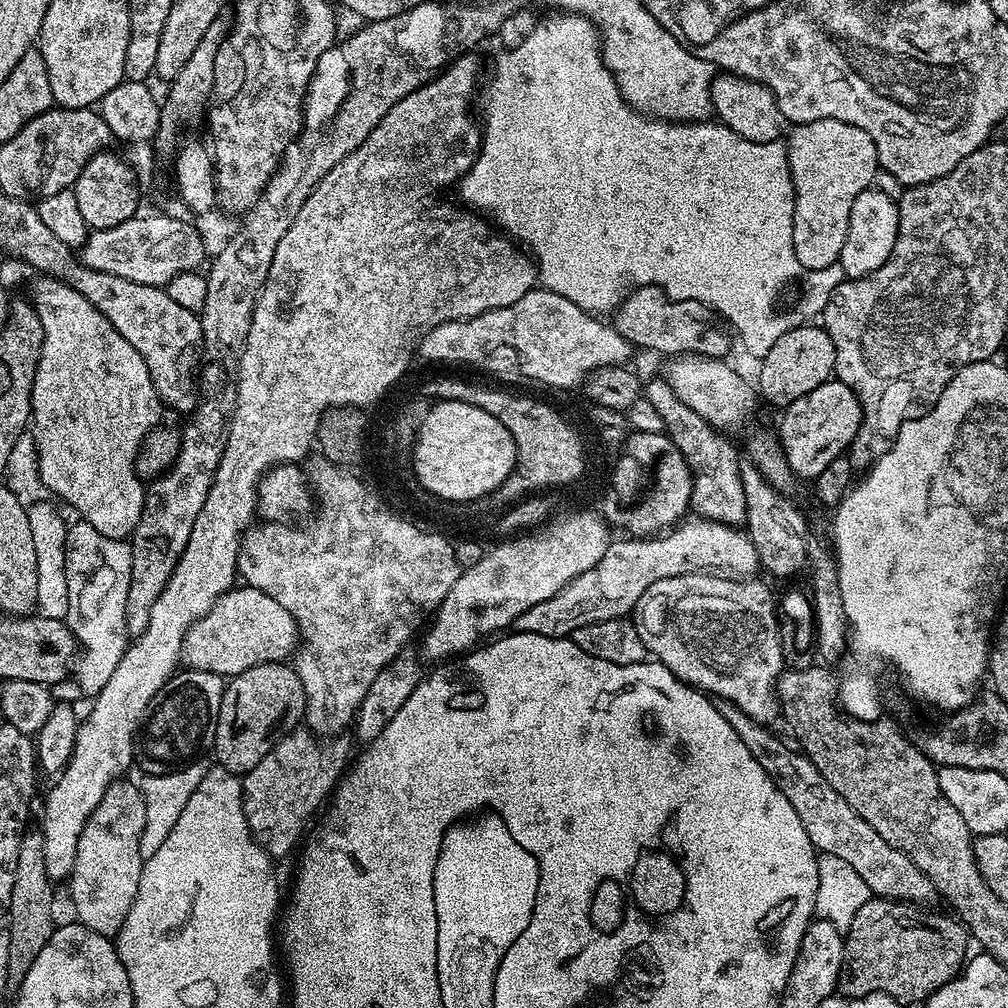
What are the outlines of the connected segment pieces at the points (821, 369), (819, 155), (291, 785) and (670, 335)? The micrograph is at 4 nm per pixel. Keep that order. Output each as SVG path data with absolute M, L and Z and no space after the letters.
M804 322L786 330L786 334L782 334L782 338L778 338L774 346L770 346L770 354L759 361L759 395L763 399L765 396L776 410L783 410L790 402L810 394L810 390L818 390L818 386L833 379L836 371L836 347L824 327L816 325L815 328L812 324L815 323Z
M816 119L812 123L795 125L786 143L790 162L791 180L794 182L794 254L801 269L806 272L835 267L839 263L842 245L846 242L850 209L862 190L873 185L875 172L880 168L873 139L860 127L837 119Z
M308 730L281 735L266 758L262 758L254 770L243 773L246 822L250 826L252 837L267 850L269 856L279 858L290 855L292 847L301 843L300 835L303 834L308 819L315 814L316 807L320 803L323 805L326 798L333 795L349 763L348 751L351 750L353 741L348 741L346 737L347 735L341 734L321 743Z
M652 284L645 288L634 288L624 297L614 313L614 326L618 334L622 334L622 338L626 338L637 349L649 348L652 352L661 352L664 358L688 353L719 358L728 356L730 332L717 313L702 302L670 300L661 288L655 288Z

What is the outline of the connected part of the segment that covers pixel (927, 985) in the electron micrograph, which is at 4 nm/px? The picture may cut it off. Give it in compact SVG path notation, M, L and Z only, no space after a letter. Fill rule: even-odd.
M869 898L866 902L866 906L862 906L862 910L858 910L858 914L854 914L854 922L850 922L850 926L846 929L846 935L844 936L844 961L842 962L842 966L840 967L840 983L838 985L839 995L842 996L865 996L866 994L870 994L871 992L881 992L882 994L886 994L890 998L894 998L898 1001L902 1006L908 1006L908 1004L916 1004L919 1005L921 1002L928 999L930 994L934 994L939 990L942 986L946 986L946 982L950 982L955 978L956 975L959 974L961 968L964 967L966 963L966 942L969 940L968 929L964 927L963 924L960 923L959 919L955 915L947 914L948 916L943 916L940 912L928 912L932 910L925 910L923 907L907 903L902 900L886 900L883 898Z

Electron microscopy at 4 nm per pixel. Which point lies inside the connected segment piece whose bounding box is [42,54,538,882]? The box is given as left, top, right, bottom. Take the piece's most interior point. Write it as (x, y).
(373, 260)

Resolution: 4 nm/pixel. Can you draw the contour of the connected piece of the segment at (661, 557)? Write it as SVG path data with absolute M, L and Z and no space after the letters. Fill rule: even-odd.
M688 518L671 530L653 535L651 538L623 539L613 539L608 545L606 554L598 558L598 566L590 566L590 570L586 570L584 574L578 574L578 578L562 586L562 590L558 590L554 598L546 598L546 602L538 602L538 606L530 606L526 614L518 614L514 625L515 631L542 634L546 638L568 638L580 626L627 617L638 602L638 598L642 598L642 594L646 594L649 586L662 578L678 578L682 574L691 572L710 572L727 574L733 578L752 578L761 571L758 550L754 550L754 542L749 538L747 531L731 524L719 524L716 520Z

